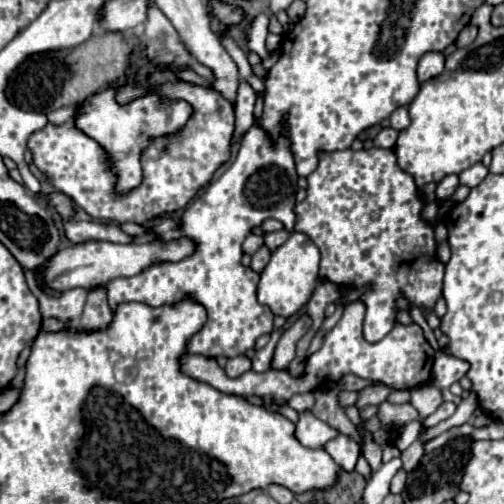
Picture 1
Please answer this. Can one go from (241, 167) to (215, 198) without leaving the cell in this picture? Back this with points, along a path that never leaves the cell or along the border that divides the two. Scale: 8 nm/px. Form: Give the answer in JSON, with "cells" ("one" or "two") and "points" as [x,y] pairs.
{"cells":"one","points":[[216,194]]}

